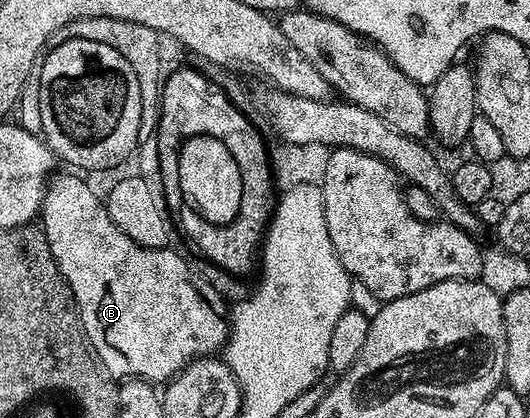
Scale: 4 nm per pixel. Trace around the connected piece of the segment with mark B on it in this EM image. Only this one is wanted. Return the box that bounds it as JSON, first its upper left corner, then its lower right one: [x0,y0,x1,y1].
[39,173,230,384]

